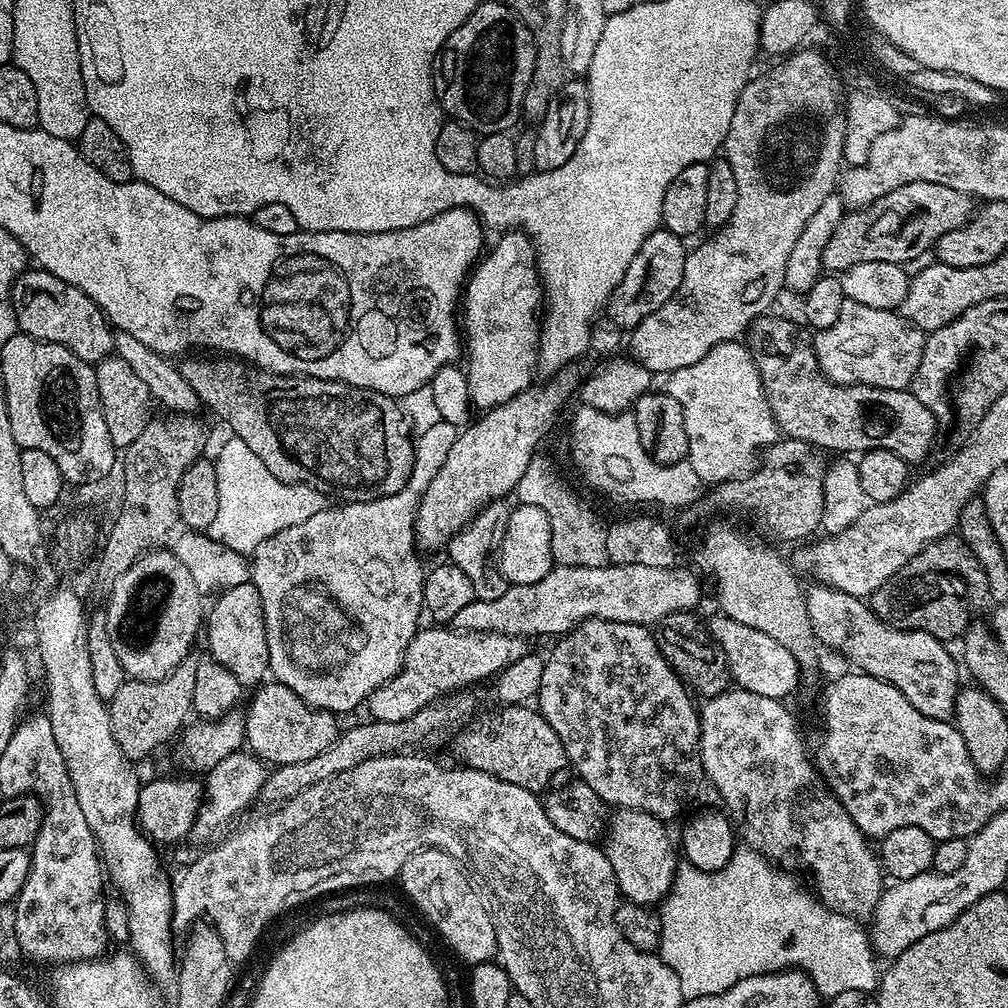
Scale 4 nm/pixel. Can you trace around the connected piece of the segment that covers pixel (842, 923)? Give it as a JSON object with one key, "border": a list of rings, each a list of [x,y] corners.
{"border":[[[736,850],[729,861],[716,872],[704,872],[684,862],[676,869],[672,889],[659,905],[662,938],[658,955],[678,974],[685,1000],[717,996],[730,986],[751,976],[767,972],[799,970],[816,984],[821,997],[831,998],[846,990],[875,993],[878,987],[878,957],[872,950],[869,933],[860,929],[859,919],[832,912],[811,891],[803,892],[791,871],[778,870],[755,850]]]}

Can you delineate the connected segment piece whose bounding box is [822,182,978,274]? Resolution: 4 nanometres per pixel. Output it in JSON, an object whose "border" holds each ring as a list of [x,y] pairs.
{"border":[[[910,182],[890,190],[866,208],[845,211],[826,250],[822,250],[824,272],[843,274],[862,262],[904,264],[923,252],[932,252],[942,234],[958,230],[977,211],[977,201],[962,190],[934,182]]]}

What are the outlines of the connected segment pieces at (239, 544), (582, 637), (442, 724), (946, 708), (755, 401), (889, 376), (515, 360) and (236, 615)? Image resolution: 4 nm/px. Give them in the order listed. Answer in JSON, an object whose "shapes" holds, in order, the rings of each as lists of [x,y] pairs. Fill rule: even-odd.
{"shapes":[[[[229,435],[227,439],[228,441],[221,446],[220,453],[214,456],[218,486],[218,515],[206,530],[207,536],[214,538],[214,542],[222,542],[222,546],[230,546],[230,550],[250,554],[259,544],[266,542],[266,538],[278,534],[278,530],[286,530],[286,526],[298,526],[298,522],[306,522],[306,518],[329,507],[329,497],[318,490],[305,484],[287,484],[274,478],[274,474],[266,470],[262,458],[258,458],[258,454],[254,454],[254,450],[250,450],[250,446],[242,442],[242,438]]],[[[584,620],[571,632],[559,637],[553,644],[556,645],[553,646],[552,653],[547,653],[542,670],[542,682],[538,693],[538,701],[540,700],[538,711],[544,715],[546,722],[550,722],[554,734],[558,734],[568,755],[569,765],[573,769],[576,767],[575,775],[588,784],[590,790],[594,790],[594,794],[598,794],[598,798],[604,801],[605,805],[615,806],[617,809],[629,808],[646,814],[654,814],[659,820],[672,822],[672,819],[699,794],[700,780],[702,784],[705,779],[704,767],[700,761],[700,716],[697,705],[695,703],[692,705],[693,697],[684,681],[672,671],[664,655],[660,653],[653,629],[642,624]]],[[[462,690],[457,694],[447,695],[435,704],[427,704],[425,708],[418,710],[418,714],[402,718],[402,722],[382,722],[368,718],[365,719],[365,724],[345,727],[334,738],[334,742],[330,742],[330,746],[322,750],[322,754],[306,758],[306,762],[290,762],[273,767],[264,777],[260,800],[268,803],[265,804],[268,806],[279,806],[302,790],[318,786],[318,782],[326,782],[326,778],[334,778],[342,774],[342,770],[354,770],[354,766],[362,766],[362,762],[370,758],[404,754],[409,750],[428,750],[424,748],[436,748],[443,740],[444,743],[451,741],[477,711],[475,698],[467,694],[467,691]]],[[[813,583],[805,589],[807,614],[817,641],[823,647],[838,650],[864,675],[886,681],[903,694],[923,717],[951,721],[955,717],[960,689],[960,666],[950,654],[945,641],[925,631],[902,631],[882,622],[871,605],[861,597],[834,590],[826,584]],[[960,671],[960,672],[959,672]]],[[[740,340],[722,342],[706,358],[698,358],[694,366],[671,372],[668,392],[678,398],[682,418],[686,418],[686,463],[705,485],[715,486],[747,476],[757,467],[758,453],[778,439],[776,419],[764,397],[760,372],[747,343]]],[[[846,300],[842,302],[842,311],[838,313],[838,322],[829,328],[821,328],[815,333],[812,348],[818,358],[818,366],[827,380],[833,384],[865,384],[886,390],[907,389],[914,374],[922,362],[922,350],[926,333],[916,328],[905,316],[896,310],[882,310],[862,306],[862,302]]],[[[508,230],[505,233],[493,248],[491,245],[476,261],[462,289],[462,340],[466,345],[466,356],[468,352],[466,375],[469,398],[480,410],[496,408],[514,398],[529,388],[533,383],[532,375],[535,377],[538,372],[536,358],[540,351],[544,290],[536,268],[536,249],[523,231]]],[[[249,582],[242,586],[223,589],[216,598],[213,604],[211,601],[206,612],[207,655],[226,666],[226,670],[230,670],[230,674],[234,674],[234,678],[238,678],[240,684],[259,685],[269,675],[269,671],[264,615],[258,590]]]]}

